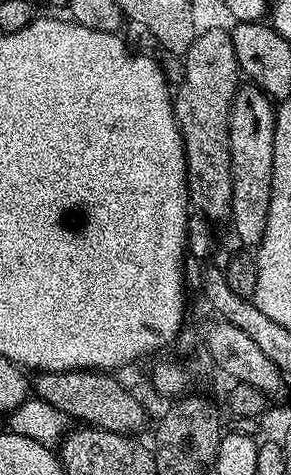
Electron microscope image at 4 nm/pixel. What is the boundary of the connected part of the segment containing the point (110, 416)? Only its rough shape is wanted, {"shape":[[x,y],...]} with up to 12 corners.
{"shape":[[43,371],[35,395],[78,424],[136,436],[145,407],[104,371]]}

